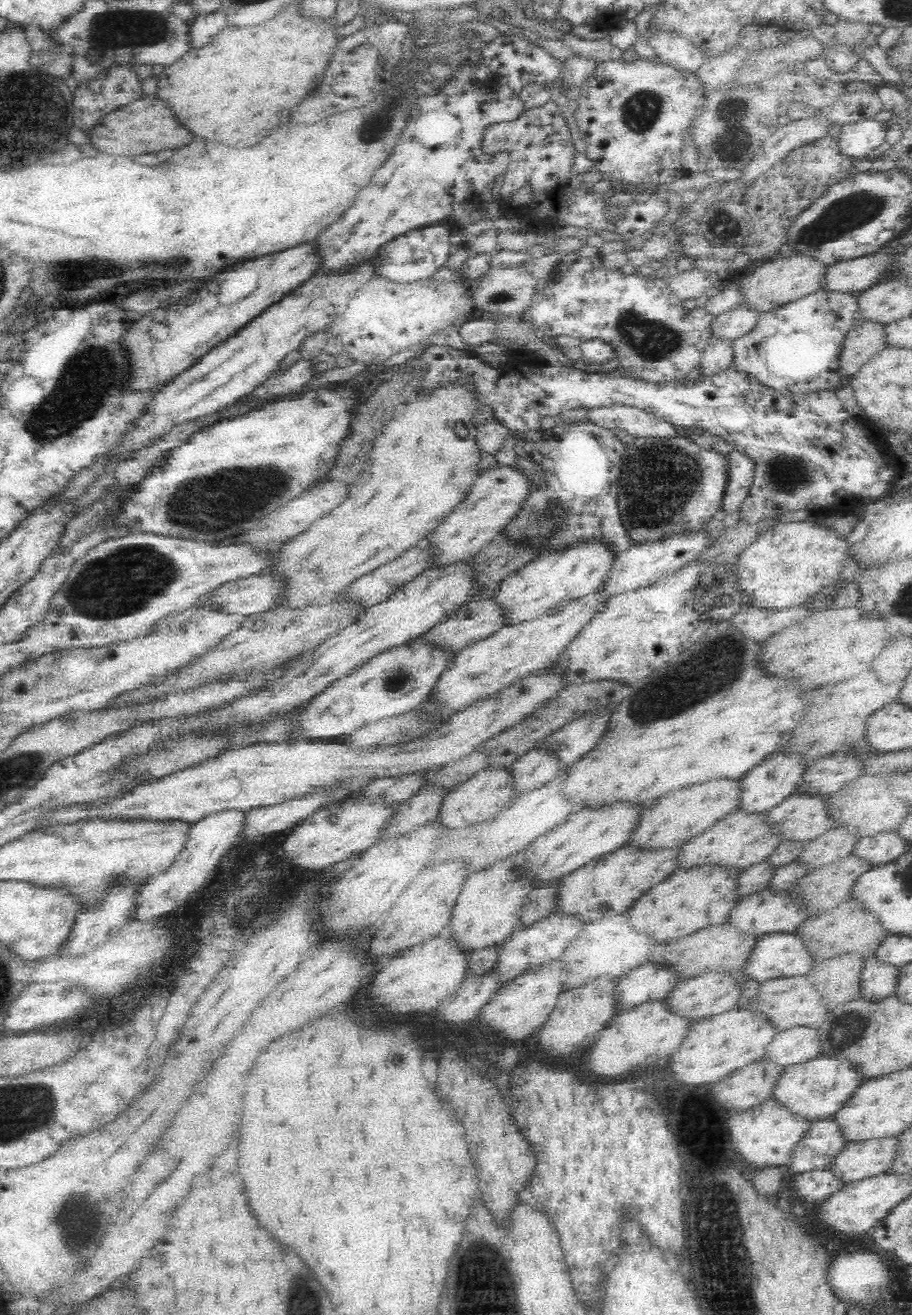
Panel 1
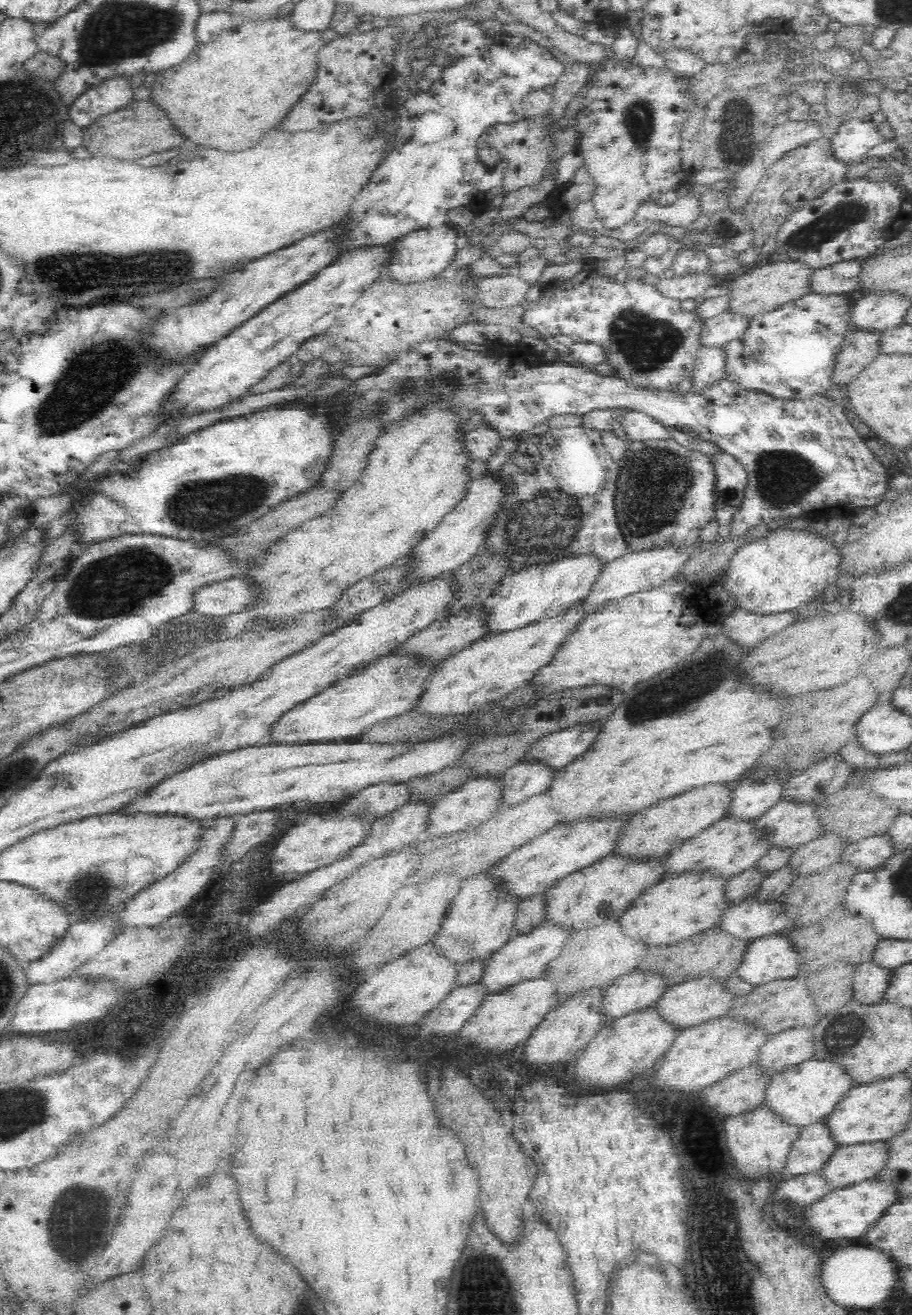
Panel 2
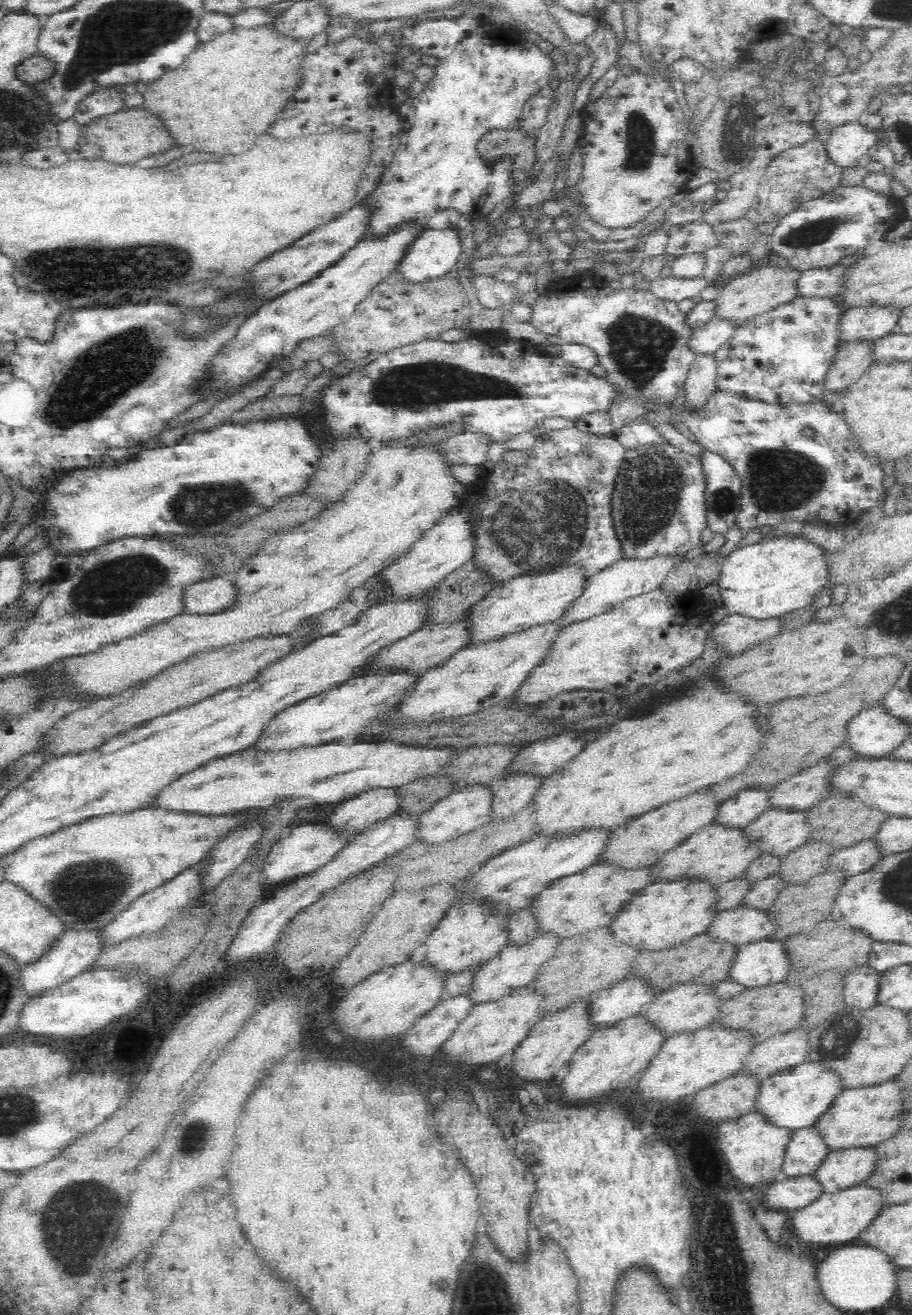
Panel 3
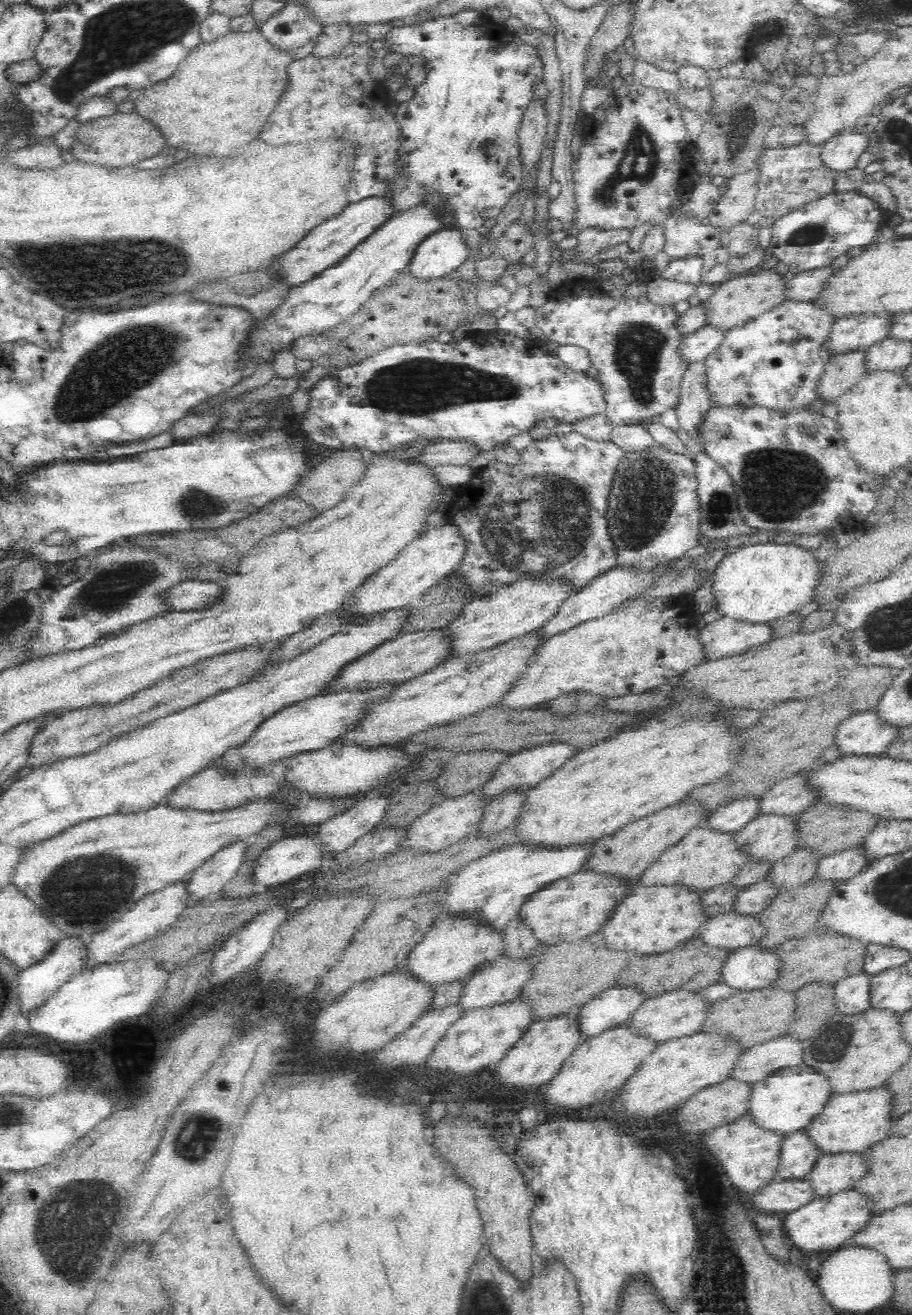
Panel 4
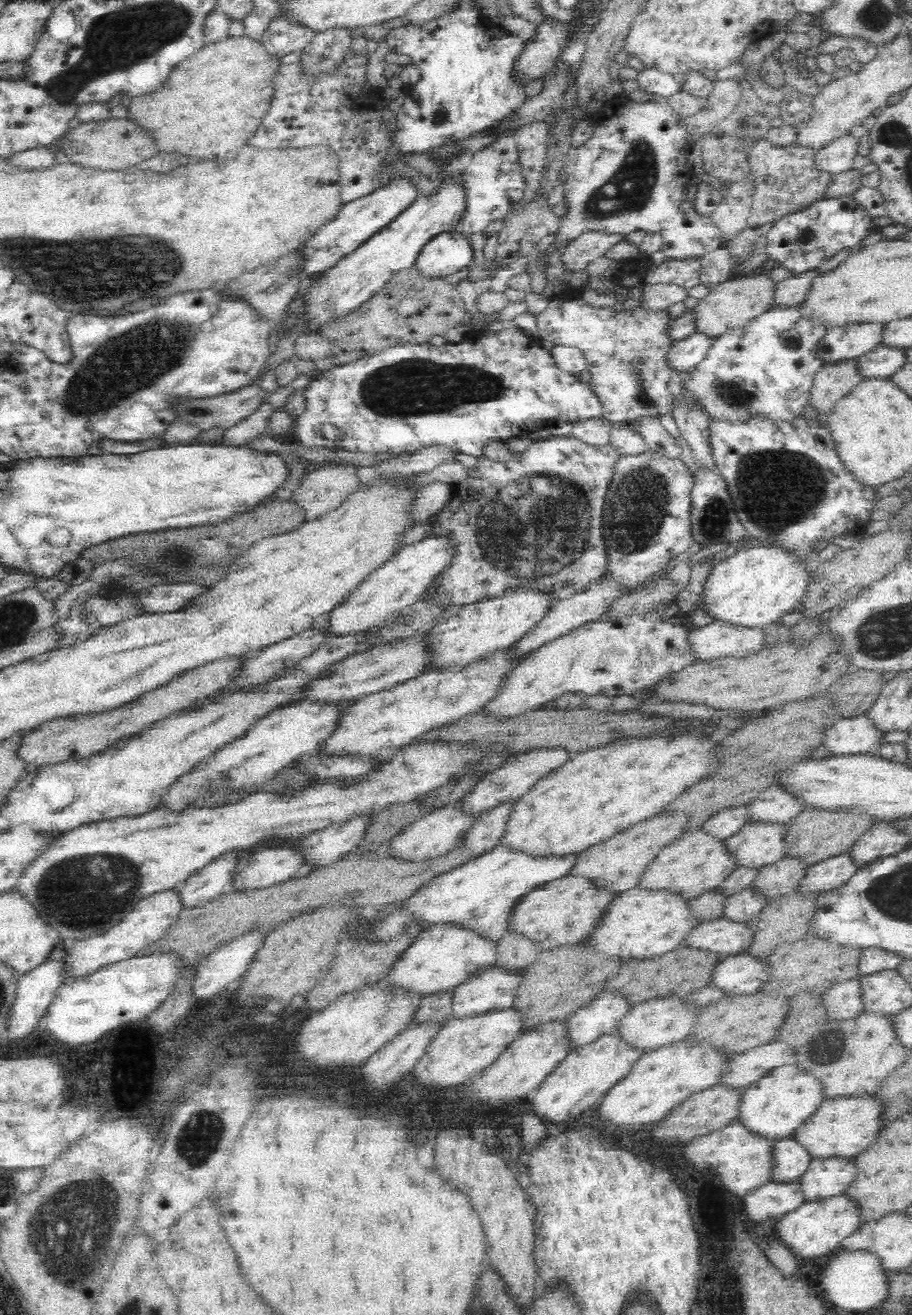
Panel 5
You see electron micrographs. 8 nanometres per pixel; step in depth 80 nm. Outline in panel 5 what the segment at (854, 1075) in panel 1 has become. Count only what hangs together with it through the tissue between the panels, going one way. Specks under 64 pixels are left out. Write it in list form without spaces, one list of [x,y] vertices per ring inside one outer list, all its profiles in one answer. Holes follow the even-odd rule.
[[[796,1063],[784,1064],[744,1089],[738,1119],[752,1131],[779,1141],[800,1128],[820,1108],[824,1099],[824,1086],[816,1076],[805,1073]]]

